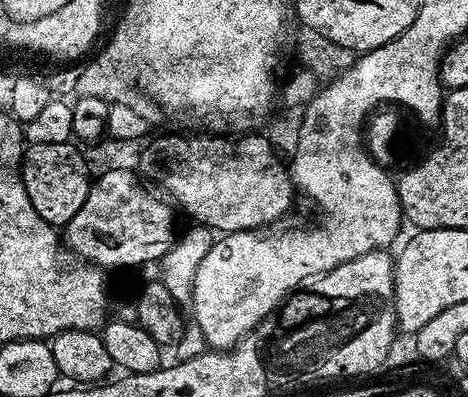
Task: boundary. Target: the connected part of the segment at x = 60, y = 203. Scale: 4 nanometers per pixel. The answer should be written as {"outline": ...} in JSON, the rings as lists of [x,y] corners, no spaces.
{"outline":[[[69,141],[29,145],[21,159],[21,178],[23,187],[27,187],[27,199],[31,199],[31,207],[35,207],[35,211],[54,227],[64,227],[75,211],[83,207],[89,194],[89,165],[76,147]]]}

